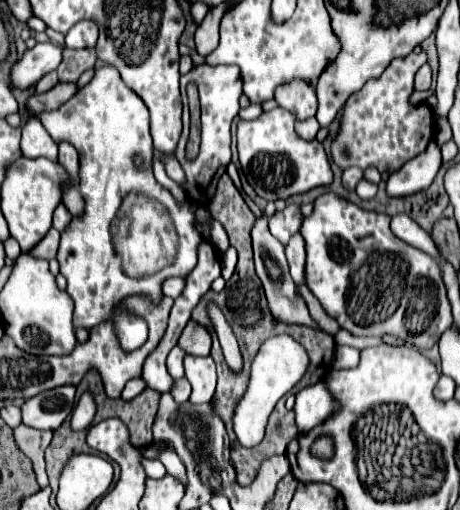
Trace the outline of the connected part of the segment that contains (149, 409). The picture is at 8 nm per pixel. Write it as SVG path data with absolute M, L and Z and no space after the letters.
M90 370L78 384L78 396L84 392L94 394L96 402L94 422L118 416L126 424L130 432L130 442L136 448L144 448L152 442L152 422L158 410L158 396L160 396L158 392L142 392L132 400L112 400L106 396L100 376L94 370Z

